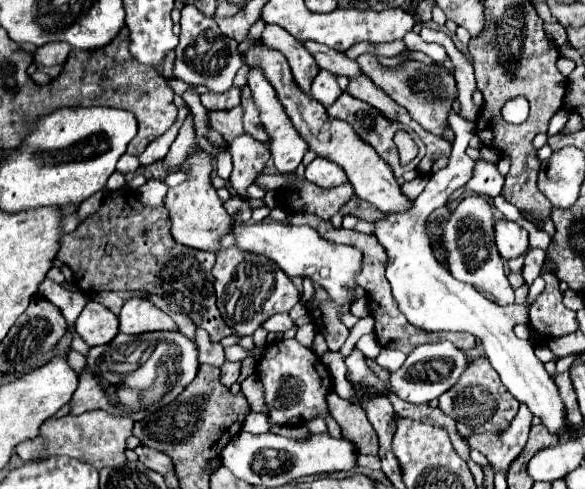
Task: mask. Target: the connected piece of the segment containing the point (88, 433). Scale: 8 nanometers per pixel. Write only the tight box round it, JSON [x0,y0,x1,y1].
[16,410,132,468]

